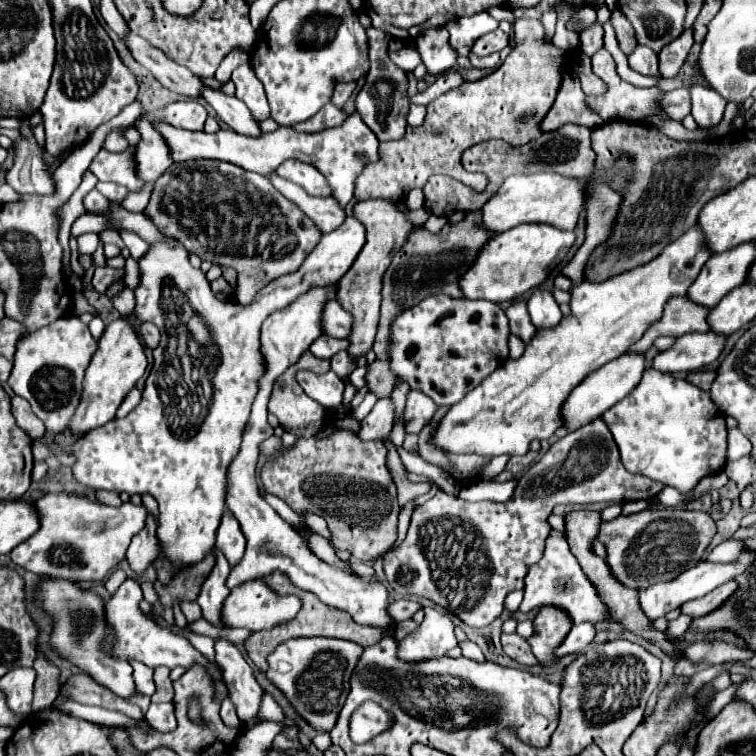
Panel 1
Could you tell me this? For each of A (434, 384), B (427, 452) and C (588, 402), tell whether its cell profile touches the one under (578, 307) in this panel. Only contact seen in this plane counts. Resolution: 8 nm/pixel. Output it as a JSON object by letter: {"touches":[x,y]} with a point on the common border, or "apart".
{"A":{"touches":[478,383]},"B":{"touches":[433,431]},"C":{"touches":[581,381]}}

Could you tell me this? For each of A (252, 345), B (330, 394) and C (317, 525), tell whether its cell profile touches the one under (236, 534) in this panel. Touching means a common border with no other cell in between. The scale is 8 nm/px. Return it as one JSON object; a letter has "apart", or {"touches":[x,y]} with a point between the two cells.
{"A":{"touches":[217,527]},"B":"apart","C":"apart"}

